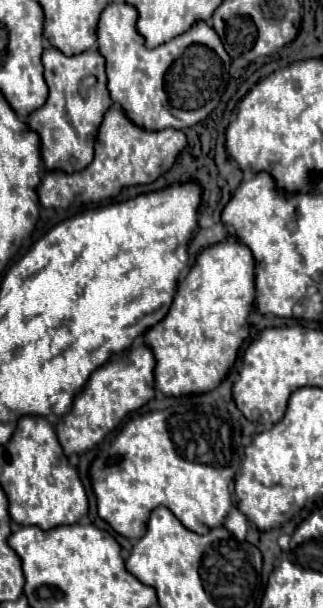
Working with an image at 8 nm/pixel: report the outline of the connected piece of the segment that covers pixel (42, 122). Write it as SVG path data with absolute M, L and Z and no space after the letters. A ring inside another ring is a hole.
M47 47L43 51L43 67L45 81L49 85L49 99L43 107L29 115L29 125L41 137L41 155L47 169L59 169L65 173L81 171L93 161L93 145L103 121L103 115L111 107L111 97L107 89L105 77L105 59L99 51L83 51L77 55L63 55L55 47ZM95 75L95 85L87 89L87 97L81 97L79 85L85 77Z

